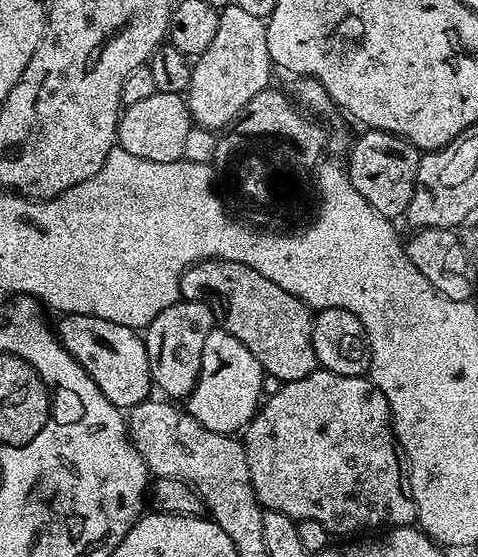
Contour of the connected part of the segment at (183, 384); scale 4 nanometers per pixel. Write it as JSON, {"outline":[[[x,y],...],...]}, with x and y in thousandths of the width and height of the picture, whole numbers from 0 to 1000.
{"outline":[[[372,539],[366,546],[341,553],[341,560],[333,560],[333,567],[324,567],[324,575],[316,575],[316,582],[301,587],[312,675],[318,691],[326,698],[331,693],[347,716],[393,716],[421,666],[425,618],[448,589],[446,562],[441,553],[433,553],[433,546],[385,539]]]}

